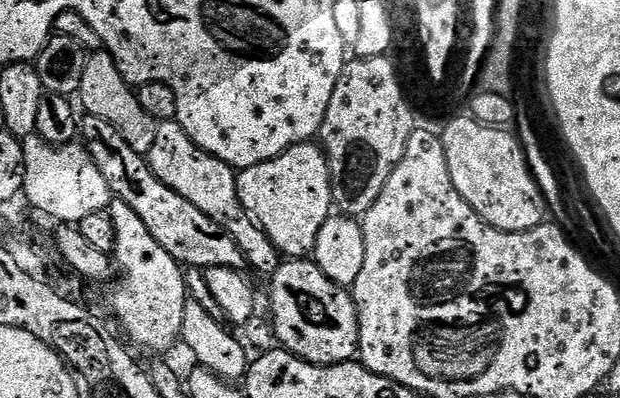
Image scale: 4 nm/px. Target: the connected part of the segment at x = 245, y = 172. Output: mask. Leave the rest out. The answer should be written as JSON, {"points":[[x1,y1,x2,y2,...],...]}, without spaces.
{"points":[[319,144,295,145,266,163,239,170,236,186,242,207,265,229,280,254,304,259,315,250,318,231,334,209,328,157]]}

